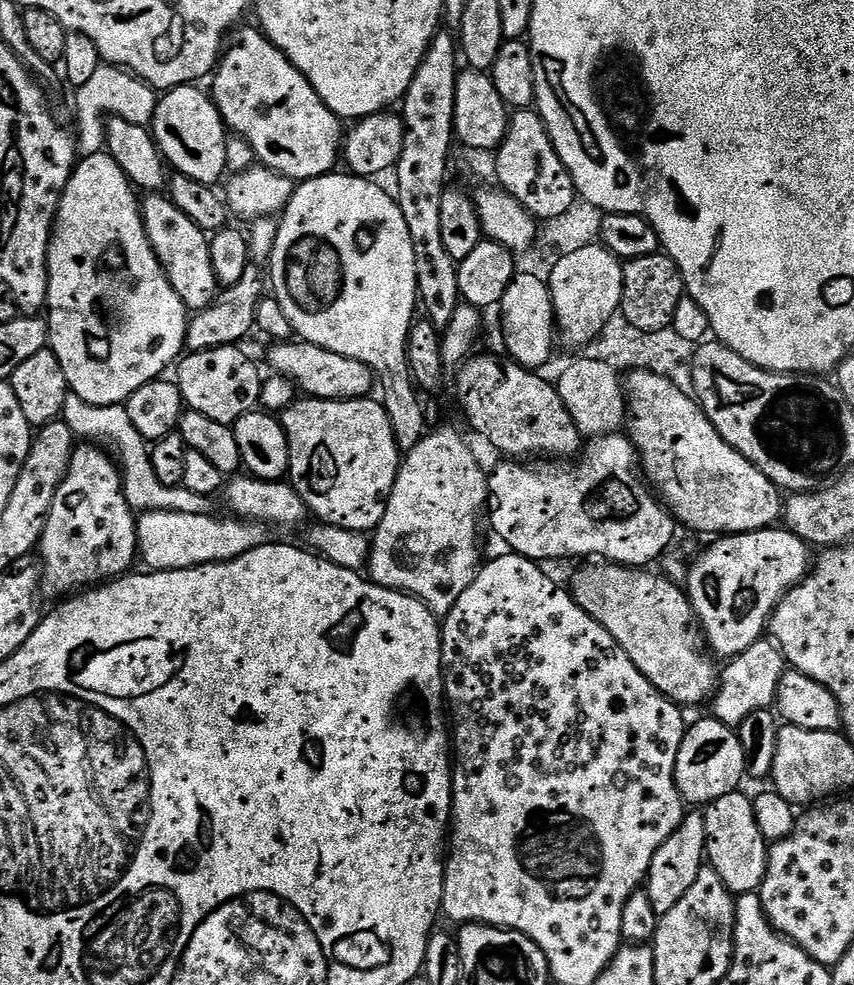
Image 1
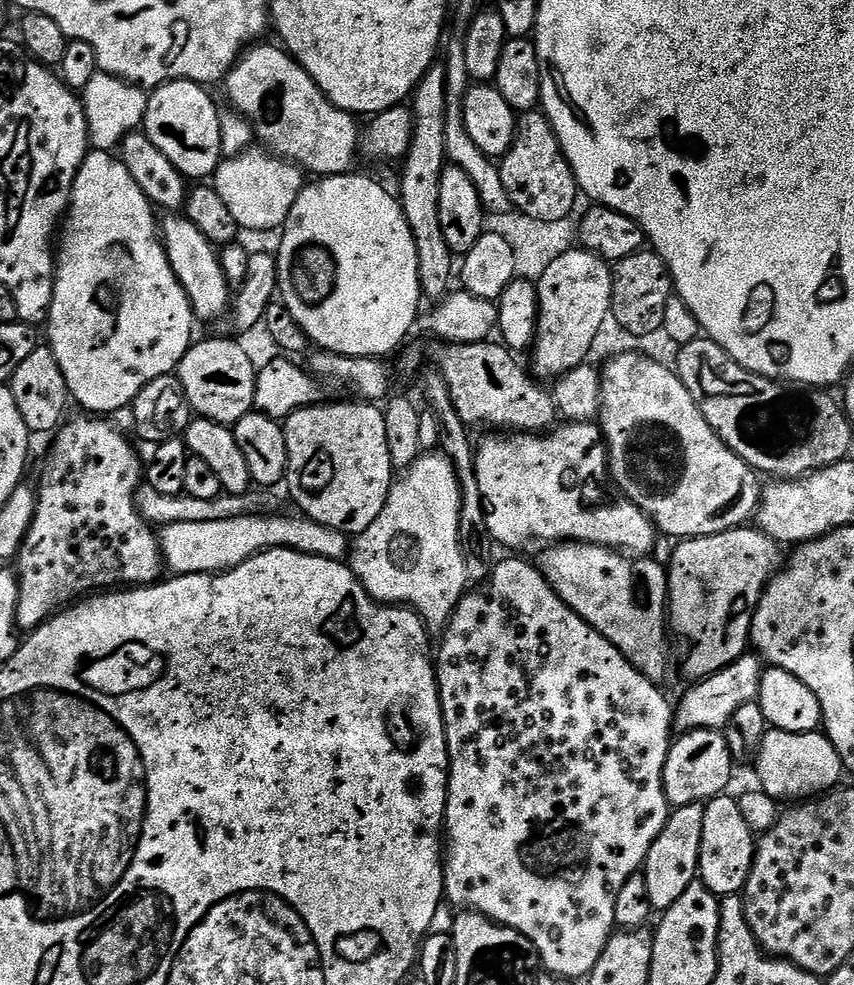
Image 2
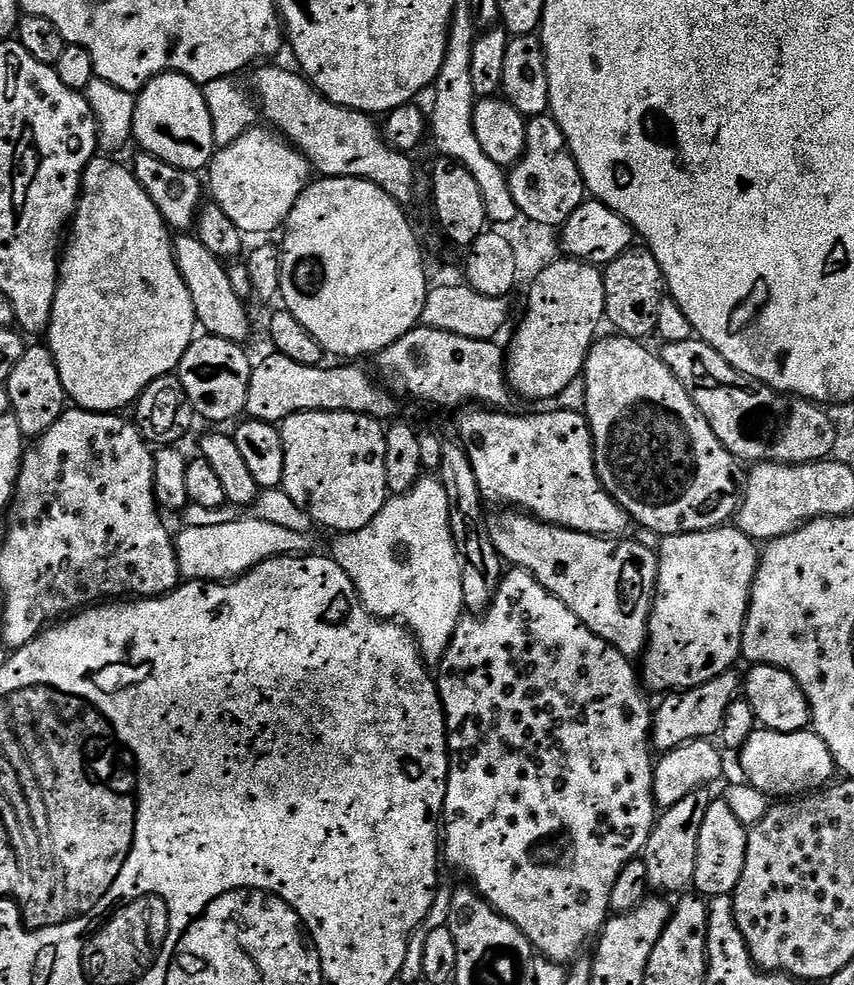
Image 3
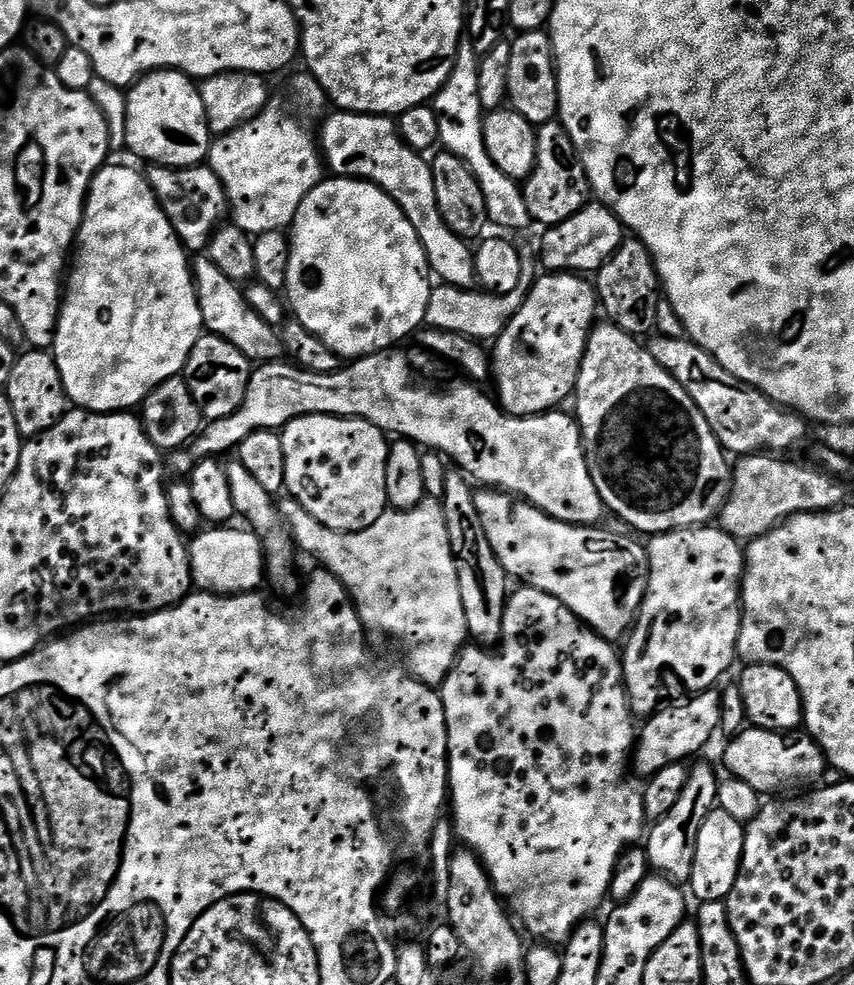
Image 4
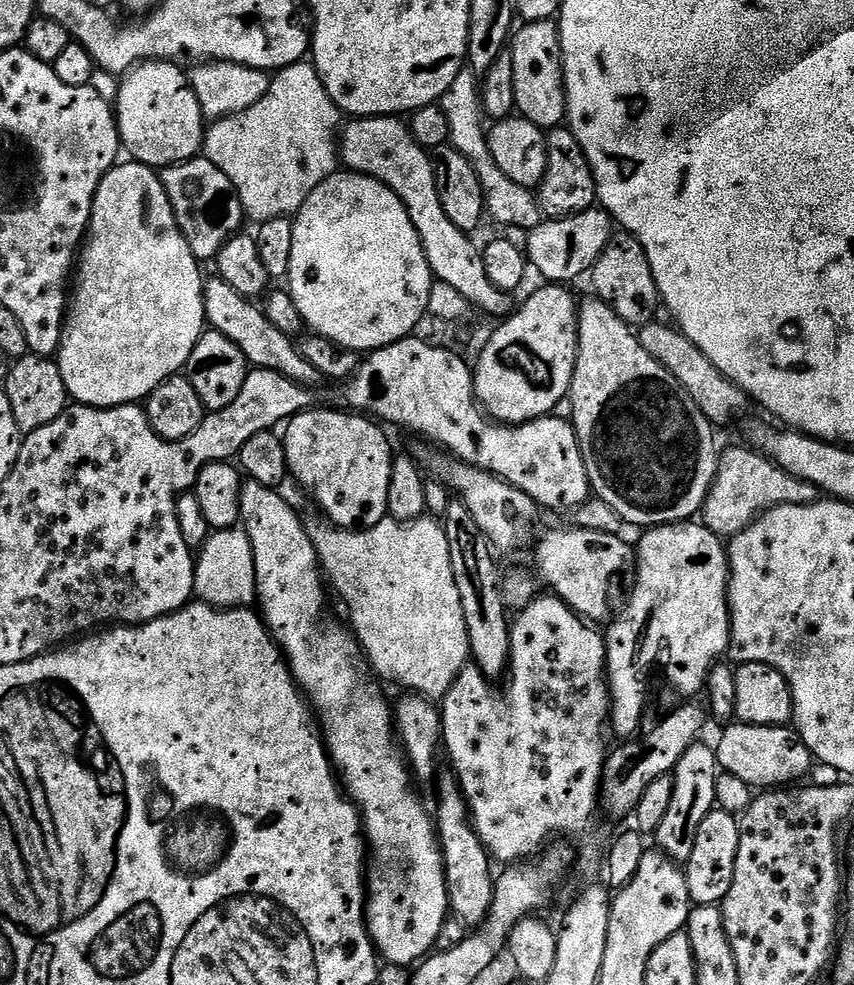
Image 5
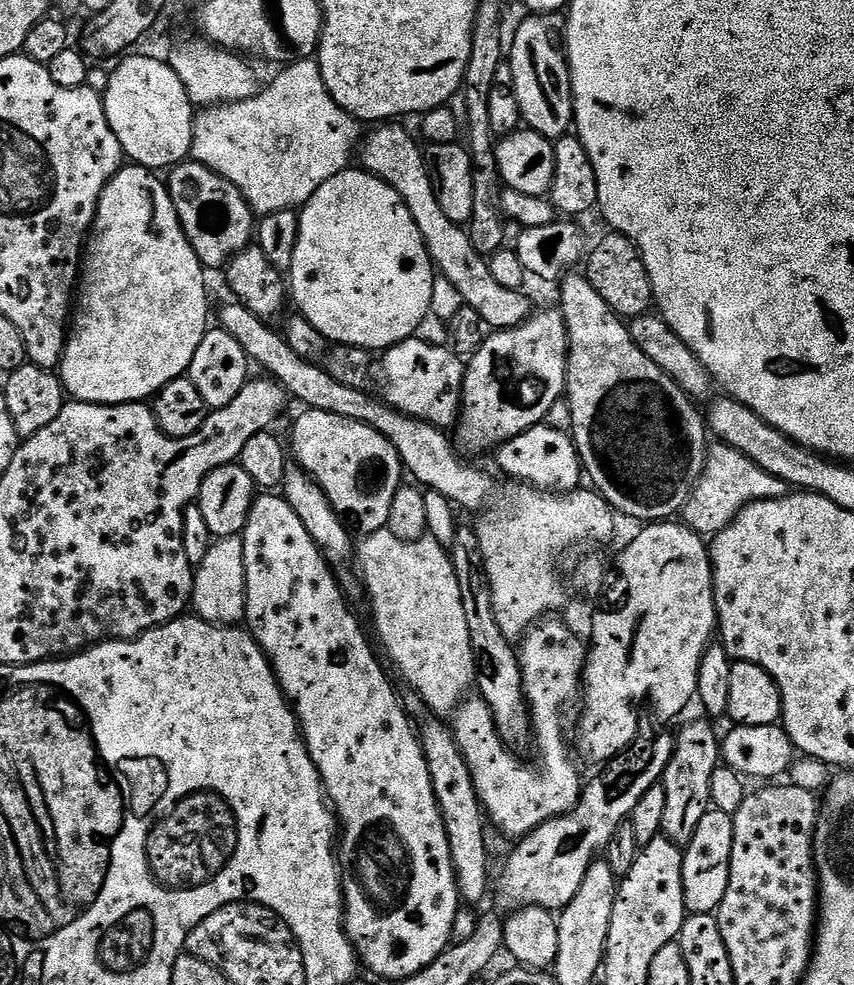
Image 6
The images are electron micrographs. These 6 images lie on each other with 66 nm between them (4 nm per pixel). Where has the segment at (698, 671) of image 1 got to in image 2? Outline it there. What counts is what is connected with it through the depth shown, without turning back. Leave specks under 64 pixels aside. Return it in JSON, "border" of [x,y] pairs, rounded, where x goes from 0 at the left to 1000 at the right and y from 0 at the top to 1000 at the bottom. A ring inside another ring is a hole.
{"border":[[[651,550],[633,562],[630,576],[644,596],[674,620],[692,638],[710,647],[714,653],[758,690],[773,692],[782,682],[782,642],[780,618],[782,616],[782,578],[776,572],[759,564],[741,564],[703,552]]]}

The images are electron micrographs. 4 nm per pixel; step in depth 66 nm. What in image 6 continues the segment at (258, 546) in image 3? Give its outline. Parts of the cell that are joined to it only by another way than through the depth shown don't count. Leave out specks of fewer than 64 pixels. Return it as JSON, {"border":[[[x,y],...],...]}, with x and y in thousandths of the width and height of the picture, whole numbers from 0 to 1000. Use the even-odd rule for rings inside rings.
{"border":[[[281,544],[254,547],[245,556],[241,566],[228,574],[225,586],[222,617],[234,628],[247,634],[276,636],[286,629],[288,619],[288,571],[286,549]]]}

